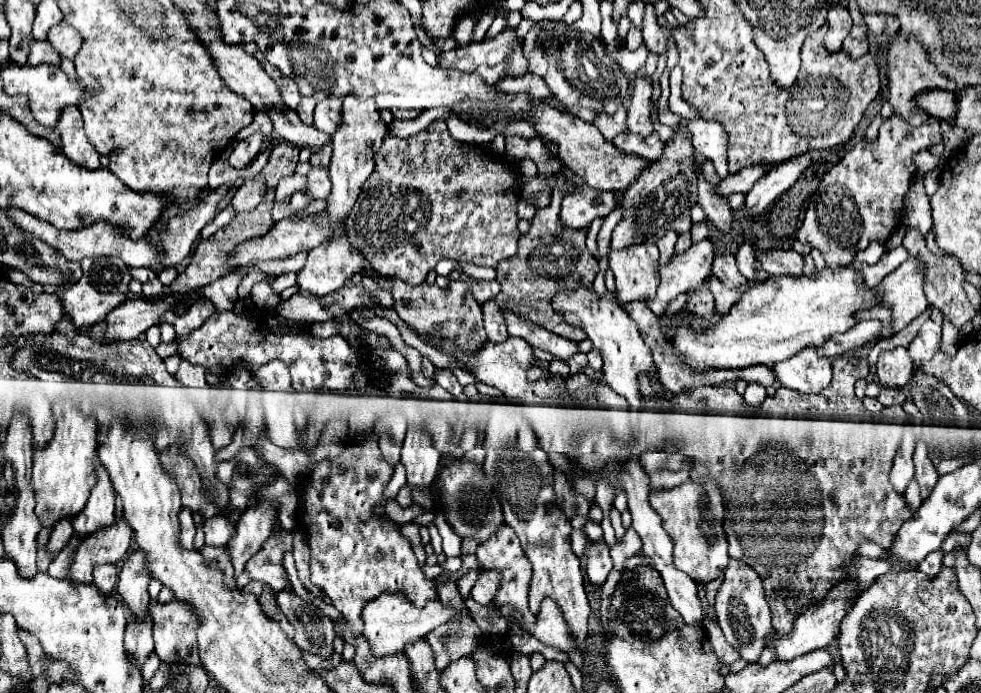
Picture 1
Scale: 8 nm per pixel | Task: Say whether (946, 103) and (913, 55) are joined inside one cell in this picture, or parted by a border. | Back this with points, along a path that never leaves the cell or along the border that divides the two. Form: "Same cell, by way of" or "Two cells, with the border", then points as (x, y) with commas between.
Two cells, with the border (932, 118), (926, 109), (918, 106), (916, 102), (917, 97), (937, 89), (951, 90)

